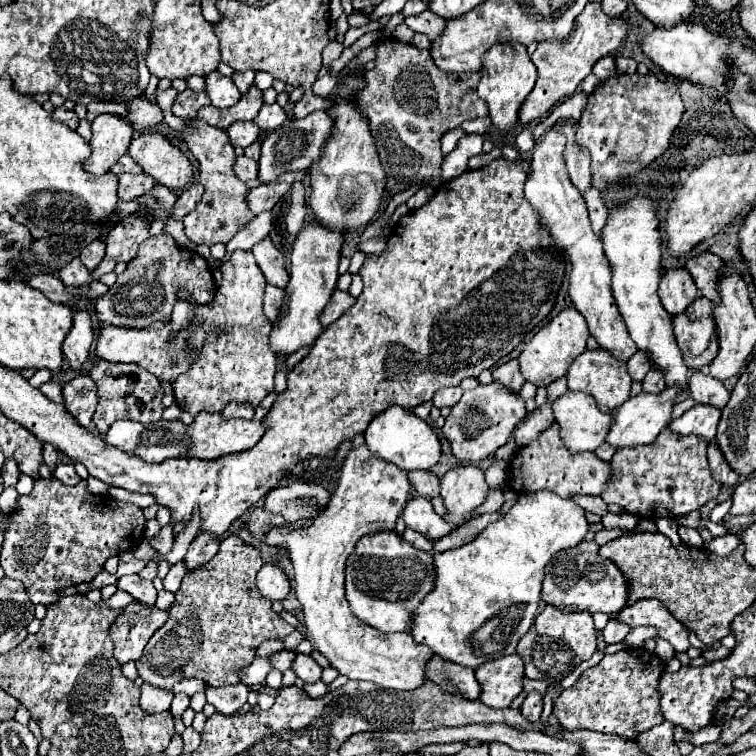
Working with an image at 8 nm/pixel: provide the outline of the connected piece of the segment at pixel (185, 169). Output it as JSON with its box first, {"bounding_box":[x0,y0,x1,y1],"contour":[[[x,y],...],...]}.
{"bounding_box":[129,134,193,190],"contour":[[[141,134],[133,138],[129,156],[141,164],[157,184],[173,190],[187,188],[193,180],[193,168],[187,156],[161,134]]]}

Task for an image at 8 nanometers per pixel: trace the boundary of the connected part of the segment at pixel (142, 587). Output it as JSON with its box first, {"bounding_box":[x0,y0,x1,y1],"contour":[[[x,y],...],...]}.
{"bounding_box":[117,574,157,606],"contour":[[[131,574],[131,576],[123,576],[123,578],[119,578],[117,588],[129,592],[135,600],[139,600],[139,602],[145,604],[145,606],[153,606],[153,604],[155,604],[157,590],[155,590],[153,582],[149,582],[149,580],[141,580],[137,574]]]}

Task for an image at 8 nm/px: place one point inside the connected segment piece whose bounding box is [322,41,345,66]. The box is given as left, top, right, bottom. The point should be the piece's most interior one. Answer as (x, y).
(330, 52)

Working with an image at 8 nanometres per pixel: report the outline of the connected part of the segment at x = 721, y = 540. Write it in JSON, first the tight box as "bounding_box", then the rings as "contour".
{"bounding_box":[705,534,741,556],"contour":[[[725,534],[725,536],[719,536],[719,538],[713,538],[713,540],[705,542],[705,548],[709,548],[711,552],[715,552],[715,554],[719,554],[719,556],[725,556],[725,554],[733,552],[733,548],[737,548],[739,542],[741,542],[741,540],[739,540],[737,536]]]}

